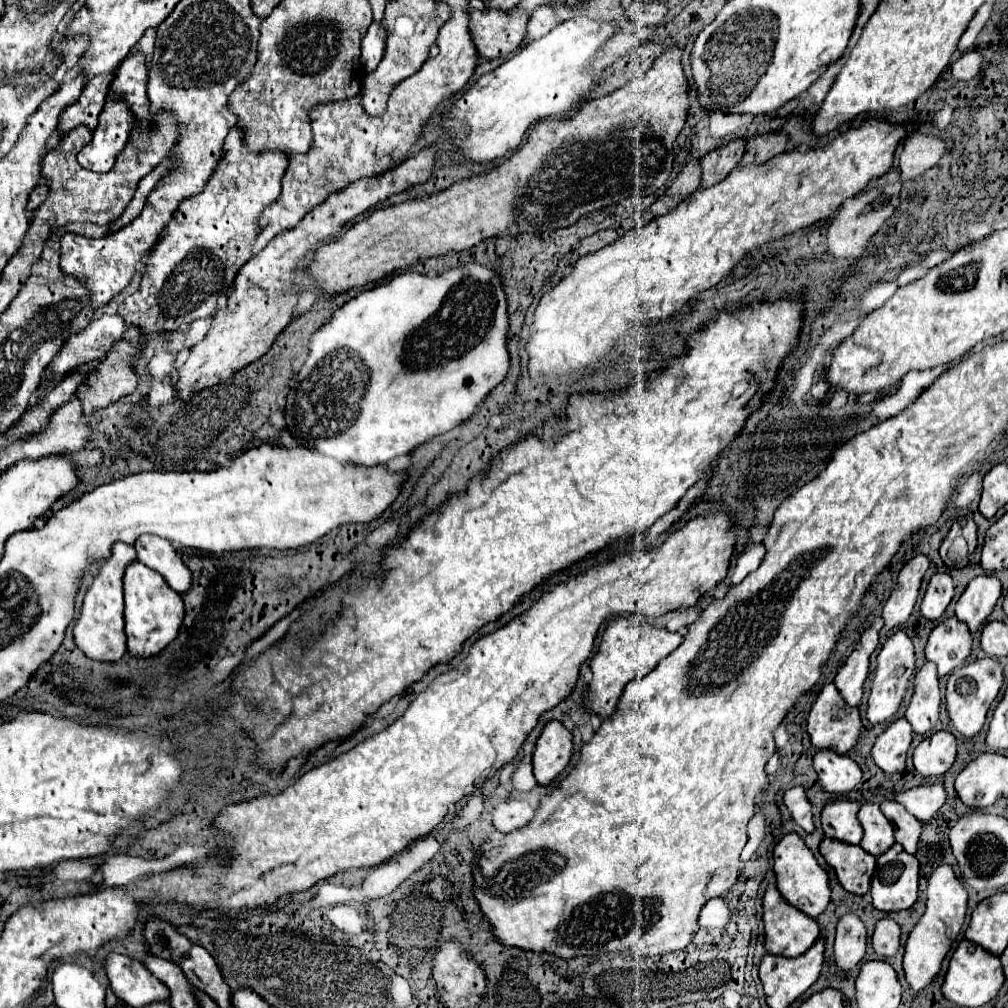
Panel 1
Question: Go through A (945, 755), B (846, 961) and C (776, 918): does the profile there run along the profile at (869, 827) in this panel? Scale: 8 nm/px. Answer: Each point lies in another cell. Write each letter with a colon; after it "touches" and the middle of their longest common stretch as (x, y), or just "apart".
A: apart
B: apart
C: apart

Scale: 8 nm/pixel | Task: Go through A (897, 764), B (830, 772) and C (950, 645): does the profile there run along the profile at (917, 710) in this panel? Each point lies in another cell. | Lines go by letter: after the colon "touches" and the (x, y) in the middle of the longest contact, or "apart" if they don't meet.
A: touches (910, 725)
B: apart
C: touches (935, 666)

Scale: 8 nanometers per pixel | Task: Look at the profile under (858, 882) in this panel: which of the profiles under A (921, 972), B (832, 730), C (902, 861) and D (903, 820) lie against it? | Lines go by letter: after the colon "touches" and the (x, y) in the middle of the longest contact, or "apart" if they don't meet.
A: apart
B: apart
C: touches (872, 874)
D: apart

